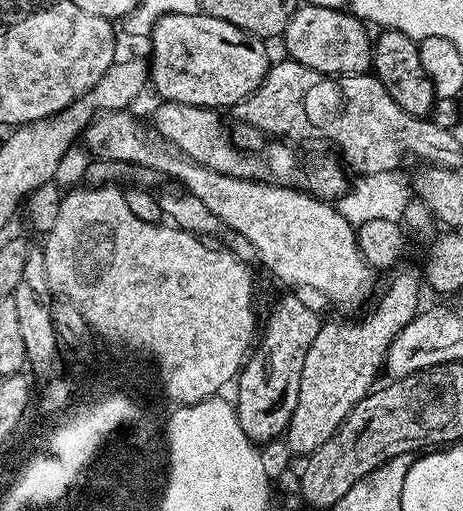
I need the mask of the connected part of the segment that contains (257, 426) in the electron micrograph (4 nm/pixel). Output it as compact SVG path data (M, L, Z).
M287 294L283 296L271 308L267 316L267 333L258 337L253 351L248 355L238 377L239 389L233 395L235 413L241 422L241 430L257 446L264 446L270 440L275 440L284 435L293 418L293 410L297 410L297 389L301 387L301 369L305 367L305 354L309 354L309 346L313 346L313 338L317 338L317 330L321 323L321 316L318 316L305 301L302 295Z

